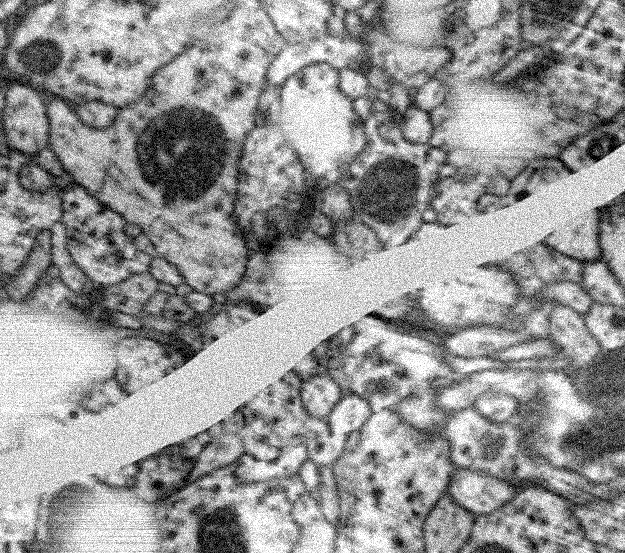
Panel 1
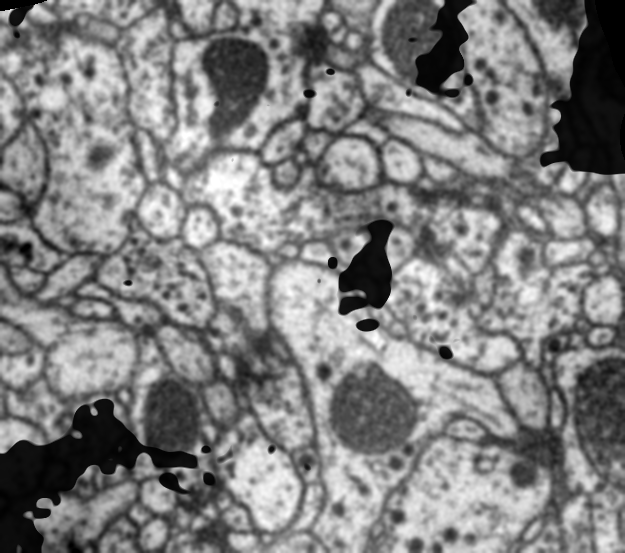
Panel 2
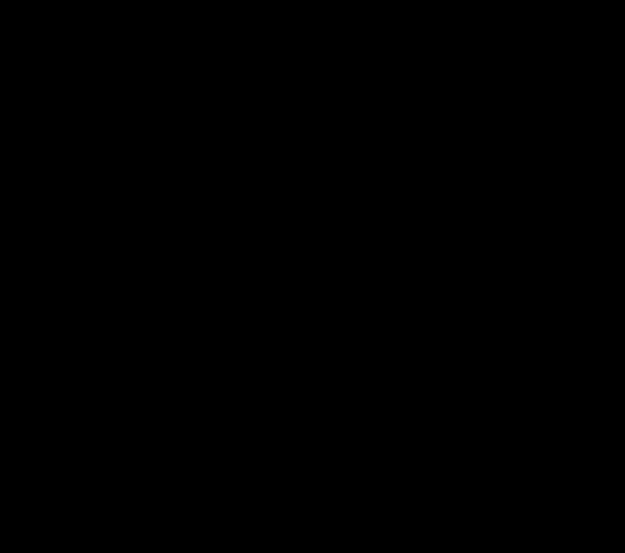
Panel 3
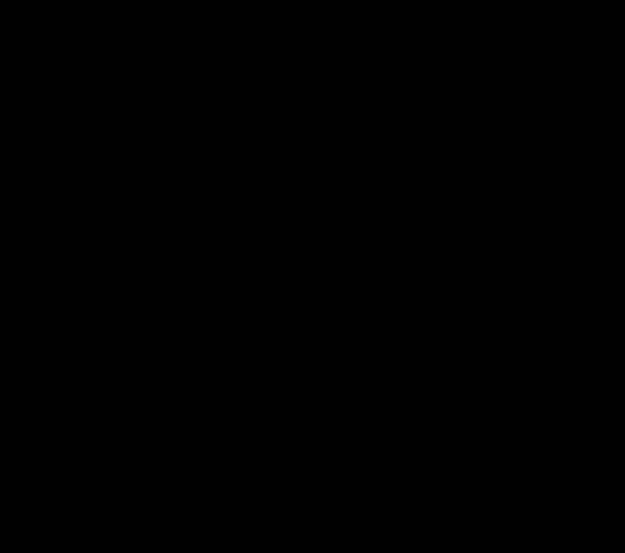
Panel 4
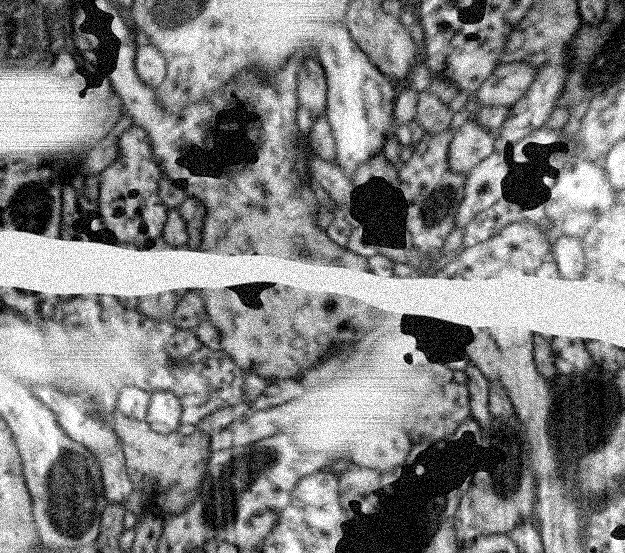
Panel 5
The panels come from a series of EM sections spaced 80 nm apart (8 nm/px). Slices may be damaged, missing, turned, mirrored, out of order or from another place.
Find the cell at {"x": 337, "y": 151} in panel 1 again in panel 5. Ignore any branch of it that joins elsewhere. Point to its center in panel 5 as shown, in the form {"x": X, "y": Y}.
{"x": 358, "y": 103}

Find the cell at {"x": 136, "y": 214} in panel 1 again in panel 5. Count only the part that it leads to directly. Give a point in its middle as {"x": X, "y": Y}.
{"x": 285, "y": 307}

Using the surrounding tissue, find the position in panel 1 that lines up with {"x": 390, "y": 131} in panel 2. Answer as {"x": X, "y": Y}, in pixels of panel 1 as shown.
{"x": 103, "y": 393}

